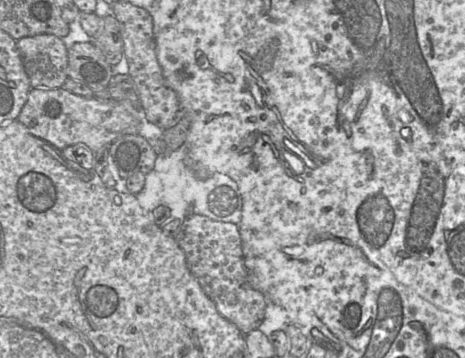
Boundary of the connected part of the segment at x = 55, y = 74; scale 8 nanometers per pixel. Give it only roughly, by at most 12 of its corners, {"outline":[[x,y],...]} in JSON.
{"outline":[[39,34],[16,40],[32,88],[68,78],[63,40]]}

